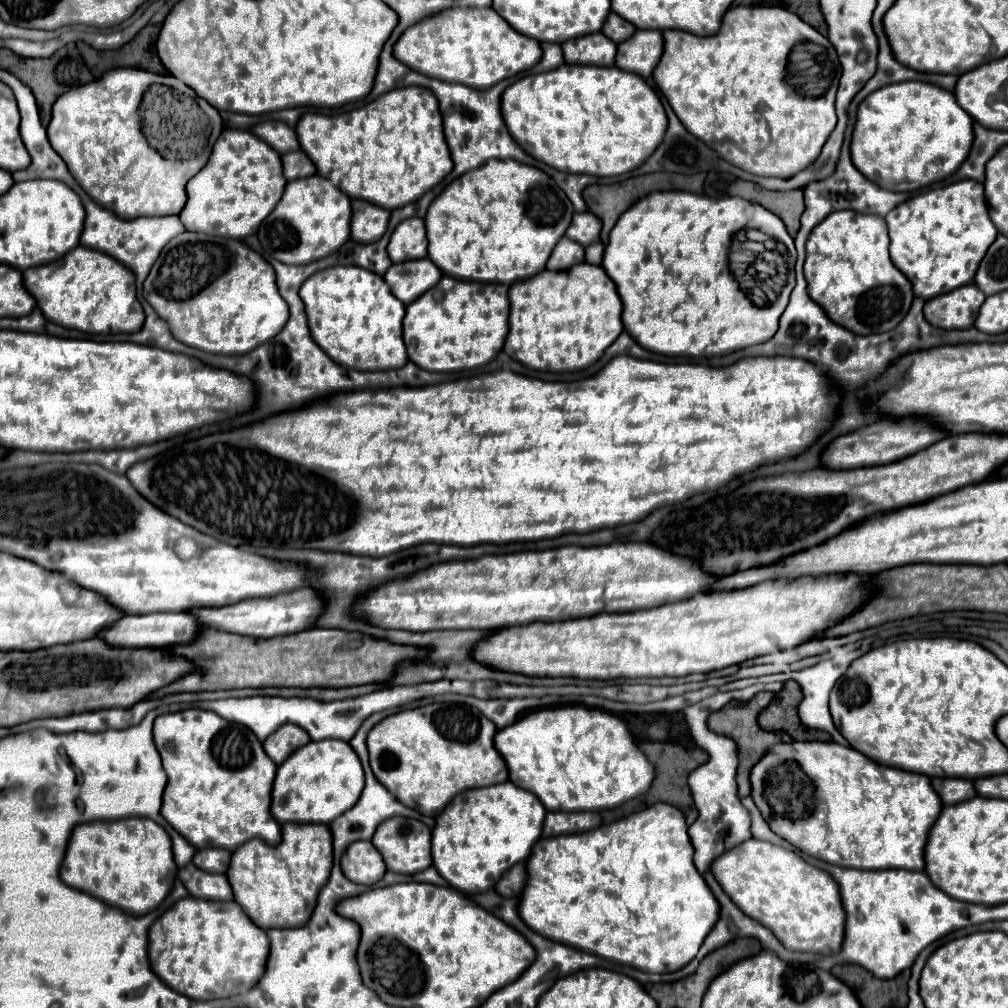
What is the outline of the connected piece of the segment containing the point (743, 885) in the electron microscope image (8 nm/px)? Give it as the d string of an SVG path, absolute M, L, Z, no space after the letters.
M751 838L739 848L719 856L711 864L711 872L729 898L753 920L767 926L787 950L837 954L843 946L845 908L841 902L839 884L823 870L805 862L799 854Z

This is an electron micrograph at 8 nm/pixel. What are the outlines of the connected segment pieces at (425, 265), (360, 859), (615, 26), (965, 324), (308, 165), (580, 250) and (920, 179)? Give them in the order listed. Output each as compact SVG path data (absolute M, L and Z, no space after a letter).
M429 258L407 260L393 264L383 278L403 304L411 304L441 280L441 270Z
M353 842L341 858L341 868L351 882L363 886L377 884L387 872L381 854L371 842Z
M611 12L609 16L607 16L607 22L605 22L605 26L603 26L603 32L605 32L605 36L609 36L613 42L621 42L621 40L627 40L629 36L633 36L633 32L635 32L637 28L633 26L633 24L629 24L627 20L623 20L621 16L617 16L615 12Z
M967 284L925 302L923 312L929 324L937 328L971 328L983 302L985 294L975 284Z
M301 150L283 154L281 160L283 160L283 174L285 174L287 180L297 180L297 178L313 176L317 172L317 168L309 160L309 156L305 156L305 152L301 152Z
M561 238L561 242L555 246L547 268L549 270L565 270L571 268L573 264L581 264L585 262L585 248L569 238Z
M901 82L879 88L859 104L851 156L853 164L877 186L895 192L913 192L951 176L969 154L969 144L973 144L973 120L957 100L953 100L951 92L927 82Z

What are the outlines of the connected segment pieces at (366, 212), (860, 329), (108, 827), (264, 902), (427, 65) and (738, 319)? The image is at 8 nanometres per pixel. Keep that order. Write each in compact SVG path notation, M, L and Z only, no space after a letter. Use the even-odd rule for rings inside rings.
M353 200L353 218L351 218L351 238L355 242L377 242L385 230L391 212L385 208L377 208L375 204L367 204L365 200Z
M837 210L813 228L805 258L807 292L835 324L855 334L889 332L909 312L913 290L909 280L893 266L887 246L885 220L875 214Z
M123 818L77 826L61 866L61 880L67 886L137 916L155 910L169 896L175 876L177 864L171 852L171 838L149 818Z
M283 824L283 840L279 846L269 846L263 840L249 840L239 846L227 870L229 884L235 894L235 902L241 904L245 914L263 930L269 928L299 928L307 924L313 908L317 904L317 892L329 880L329 872L333 868L333 836L329 826L325 824Z
M493 8L445 10L407 28L395 44L395 58L409 68L443 82L457 82L481 90L533 68L541 56L543 50L537 40L513 32Z
M671 190L671 192L651 192L651 194L643 196L641 200L637 200L633 206L629 206L621 214L615 228L609 234L609 244L605 246L605 254L603 254L603 268L613 278L617 292L623 300L623 326L639 346L643 346L651 352L661 352L661 354L687 354L687 356L701 356L703 354L703 356L711 356L711 354L723 354L729 350L741 350L741 348L761 344L761 342L773 338L773 334L777 332L781 312L785 310L785 306L789 302L789 294L795 286L795 256L797 256L797 252L793 246L793 238L787 234L781 220L777 216L773 216L773 212L765 212L765 208L761 208L759 204L753 204L753 202L737 198L737 196L709 198L709 196L701 196L701 194L693 194L693 192ZM727 254L729 254L731 268L737 268L737 266L739 268L741 266L753 268L753 300L745 296L745 292L739 288L737 280L733 278L733 274L729 270Z

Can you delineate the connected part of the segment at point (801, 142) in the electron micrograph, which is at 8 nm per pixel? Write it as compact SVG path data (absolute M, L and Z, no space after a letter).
M736 6L730 7L721 28L717 34L713 36L695 36L691 32L681 32L681 30L665 30L663 32L665 38L665 50L663 56L657 64L657 68L653 70L653 80L659 86L659 90L663 92L663 96L669 100L671 108L675 110L675 114L679 116L679 120L683 122L683 126L697 136L699 140L703 140L709 148L713 148L723 160L727 160L729 164L755 174L755 176L777 176L777 178L789 178L795 176L797 172L805 170L809 164L813 164L817 160L817 156L821 154L823 144L827 142L829 134L833 132L835 124L837 124L837 114L835 114L835 92L837 92L837 84L839 84L839 76L841 76L841 64L837 60L837 52L833 48L833 44L821 36L813 26L809 26L807 22L803 22L797 14L789 12L784 6Z

